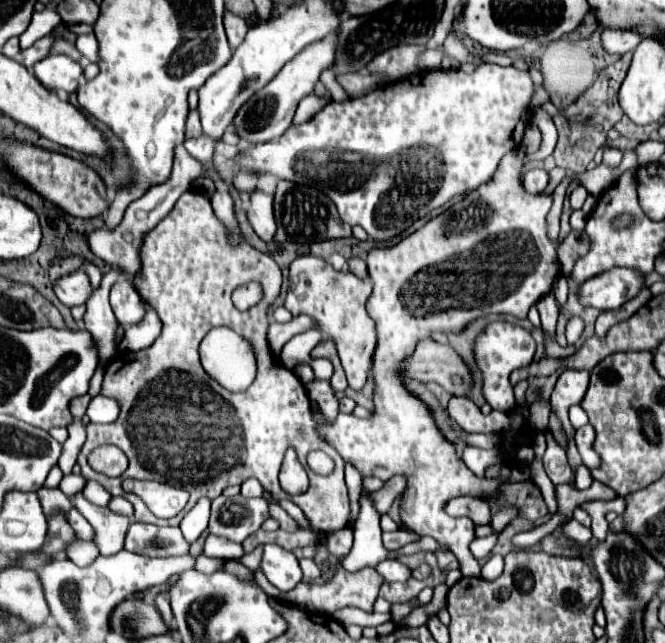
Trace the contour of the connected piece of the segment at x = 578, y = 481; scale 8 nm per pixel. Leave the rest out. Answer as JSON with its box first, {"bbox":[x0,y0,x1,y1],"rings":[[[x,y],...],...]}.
{"bbox":[575,466,591,490],"rings":[[[579,466],[575,472],[575,488],[577,490],[585,490],[591,486],[591,474],[587,466]]]}

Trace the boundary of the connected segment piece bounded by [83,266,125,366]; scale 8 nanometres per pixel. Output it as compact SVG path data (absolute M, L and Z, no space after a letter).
M113 266L101 280L101 286L93 290L87 312L85 312L85 328L93 336L98 350L99 364L105 366L117 353L117 330L119 322L109 304L109 288L117 282L117 278L125 278L125 272L119 266Z

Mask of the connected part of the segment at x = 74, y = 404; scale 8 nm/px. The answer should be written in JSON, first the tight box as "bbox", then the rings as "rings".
{"bbox":[69,394,91,418],"rings":[[[89,394],[79,396],[79,398],[73,398],[73,400],[71,400],[71,404],[69,404],[71,414],[73,414],[73,416],[77,416],[77,418],[85,416],[85,410],[87,410],[87,406],[89,406],[89,400],[91,400],[91,396],[89,396]]]}

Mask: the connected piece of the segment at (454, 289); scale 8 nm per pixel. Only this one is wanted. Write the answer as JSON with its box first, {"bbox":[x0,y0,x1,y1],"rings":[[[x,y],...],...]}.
{"bbox":[313,150,561,577],"rings":[[[515,150],[501,160],[501,166],[495,170],[493,178],[477,188],[473,194],[465,196],[455,204],[447,214],[441,214],[427,222],[421,230],[401,240],[397,246],[371,250],[367,254],[367,268],[373,280],[373,294],[367,300],[367,312],[377,324],[377,350],[375,350],[375,389],[373,418],[357,418],[339,412],[337,422],[329,424],[319,407],[313,408],[313,415],[319,422],[319,435],[329,440],[343,460],[353,462],[363,476],[377,476],[389,480],[393,474],[407,476],[407,490],[401,500],[401,520],[403,526],[413,530],[419,536],[431,536],[439,544],[449,546],[455,554],[463,577],[479,577],[481,566],[473,558],[469,544],[473,540],[473,522],[469,518],[451,518],[445,512],[447,500],[455,496],[479,496],[493,494],[497,486],[526,481],[530,478],[529,468],[512,469],[509,478],[475,478],[475,474],[455,456],[455,448],[441,436],[433,418],[429,416],[427,406],[411,396],[401,386],[401,374],[397,374],[397,362],[413,350],[417,338],[427,338],[431,332],[461,332],[463,326],[475,318],[489,314],[511,314],[515,318],[527,318],[527,312],[533,304],[547,296],[553,290],[553,282],[561,276],[561,264],[557,258],[557,242],[547,234],[547,214],[553,204],[553,196],[541,194],[531,196],[521,186],[521,162],[525,152]]]}

